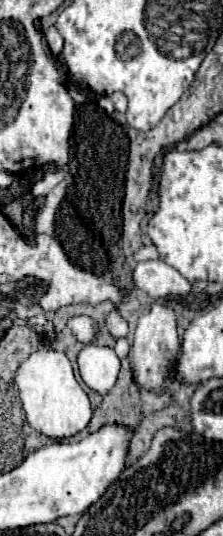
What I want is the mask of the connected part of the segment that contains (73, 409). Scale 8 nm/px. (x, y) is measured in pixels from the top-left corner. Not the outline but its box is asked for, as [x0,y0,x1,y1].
[16,350,92,438]

